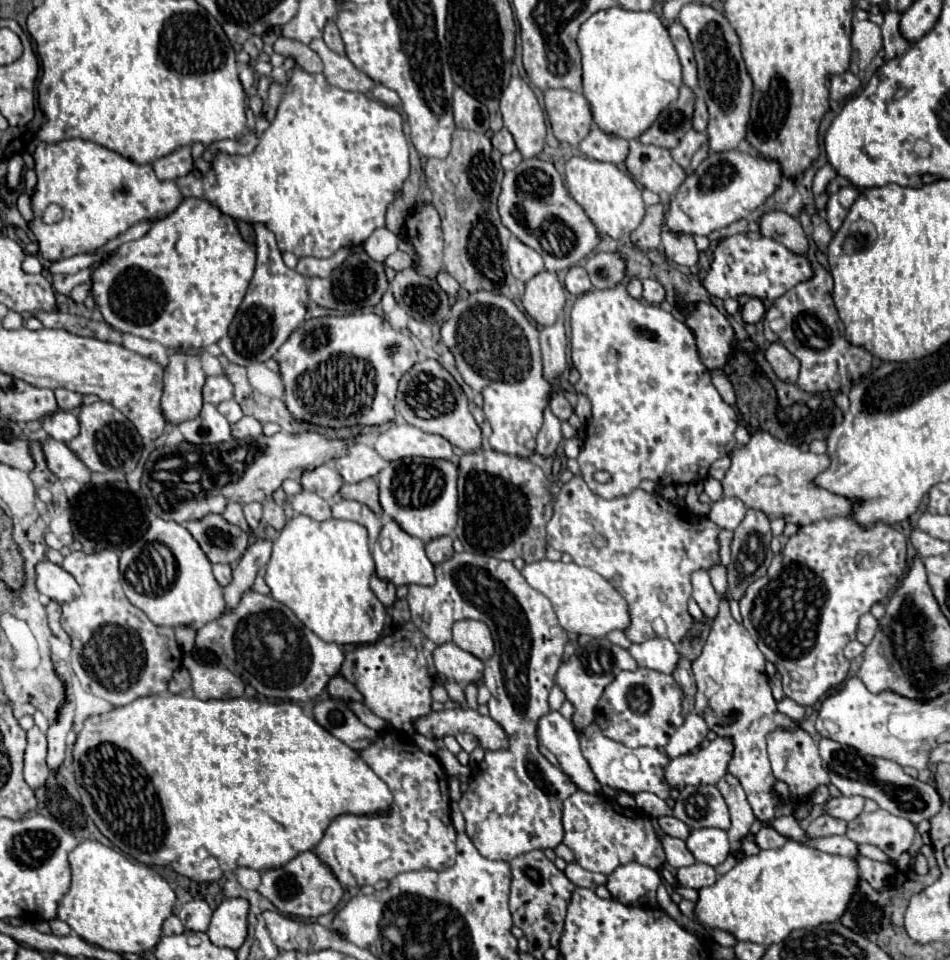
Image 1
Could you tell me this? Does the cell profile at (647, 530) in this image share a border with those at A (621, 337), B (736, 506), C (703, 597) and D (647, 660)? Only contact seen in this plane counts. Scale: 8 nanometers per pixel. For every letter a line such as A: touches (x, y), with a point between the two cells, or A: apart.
A: touches (601, 495)
B: touches (713, 522)
C: touches (690, 580)
D: touches (655, 637)

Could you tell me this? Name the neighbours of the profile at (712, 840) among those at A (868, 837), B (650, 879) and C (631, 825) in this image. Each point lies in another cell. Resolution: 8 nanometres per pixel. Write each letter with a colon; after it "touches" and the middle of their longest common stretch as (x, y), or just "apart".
A: apart
B: apart
C: apart

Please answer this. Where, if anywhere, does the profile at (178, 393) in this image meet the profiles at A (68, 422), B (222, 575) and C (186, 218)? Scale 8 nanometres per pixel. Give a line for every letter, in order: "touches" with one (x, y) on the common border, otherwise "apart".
A: apart
B: apart
C: touches (186, 351)

